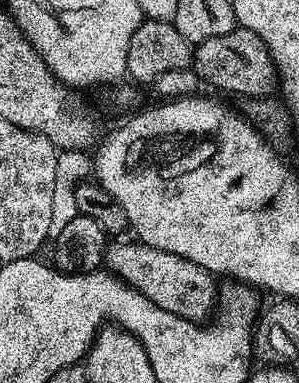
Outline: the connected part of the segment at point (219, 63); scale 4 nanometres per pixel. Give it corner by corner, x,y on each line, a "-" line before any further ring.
239,25
230,33
222,33
222,37
210,37
210,41
195,44
194,70
205,84
244,99
263,99
278,87
278,68
270,49
258,33
250,33
250,29

